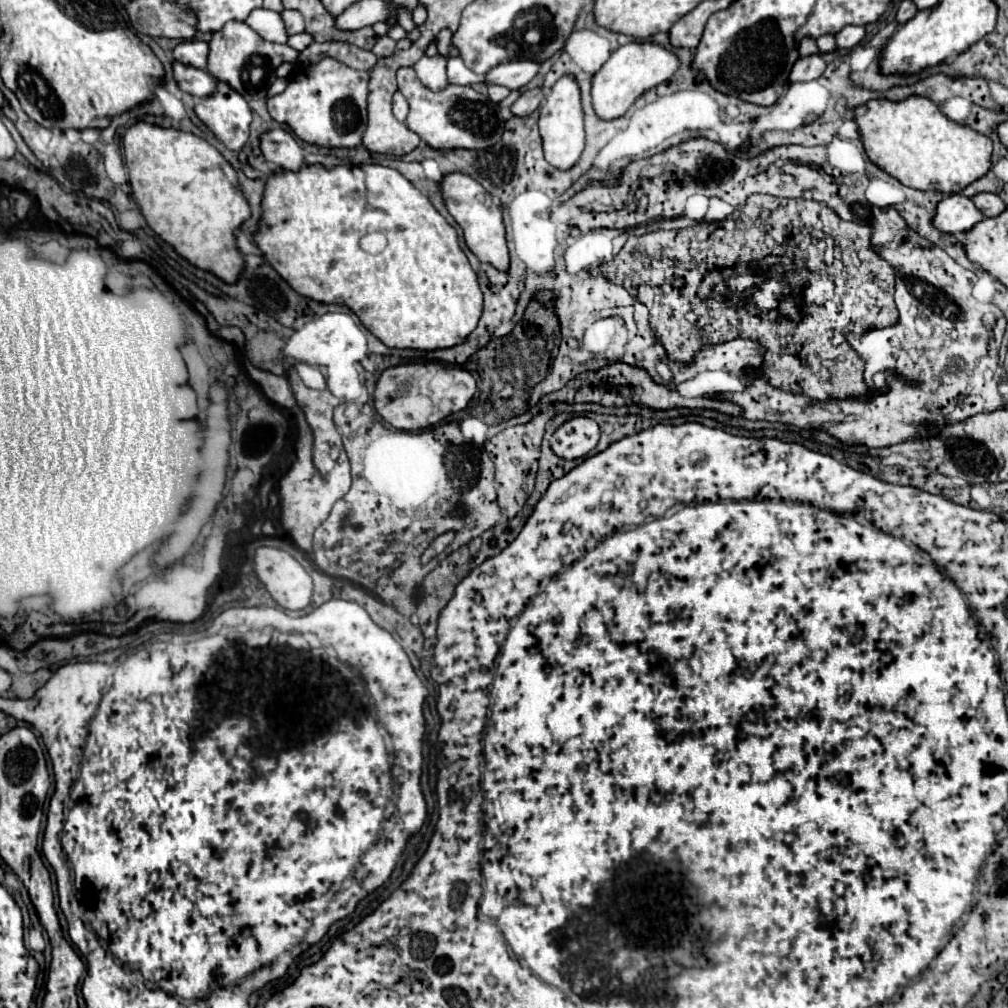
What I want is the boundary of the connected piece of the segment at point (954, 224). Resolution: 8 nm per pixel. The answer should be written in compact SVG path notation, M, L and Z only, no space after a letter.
M949 195L937 205L937 215L933 225L943 233L965 233L975 223L983 221L985 215L975 207L975 203L965 195Z

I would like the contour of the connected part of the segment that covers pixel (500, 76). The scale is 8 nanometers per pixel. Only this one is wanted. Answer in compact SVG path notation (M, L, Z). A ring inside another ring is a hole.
M515 61L513 65L503 63L503 65L487 71L485 83L487 85L499 83L509 89L521 89L537 75L537 71L539 71L539 63L535 63L535 61Z

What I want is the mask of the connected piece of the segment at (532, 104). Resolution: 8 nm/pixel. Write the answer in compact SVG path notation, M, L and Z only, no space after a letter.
M527 89L527 91L523 91L521 97L511 105L511 113L513 113L515 117L527 117L527 115L531 115L531 113L539 107L541 99L543 99L543 89Z

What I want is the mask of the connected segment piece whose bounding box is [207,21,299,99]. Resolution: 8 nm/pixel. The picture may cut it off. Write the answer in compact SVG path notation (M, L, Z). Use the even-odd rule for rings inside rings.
M231 21L221 31L213 33L213 37L209 41L209 63L207 63L207 71L217 81L227 83L233 91L237 91L239 95L243 95L245 99L249 99L251 93L255 91L255 87L249 83L249 71L251 71L251 67L263 65L271 73L271 71L275 71L285 61L297 61L297 55L299 53L295 49L291 49L289 45L269 43L269 41L261 39L247 23Z

